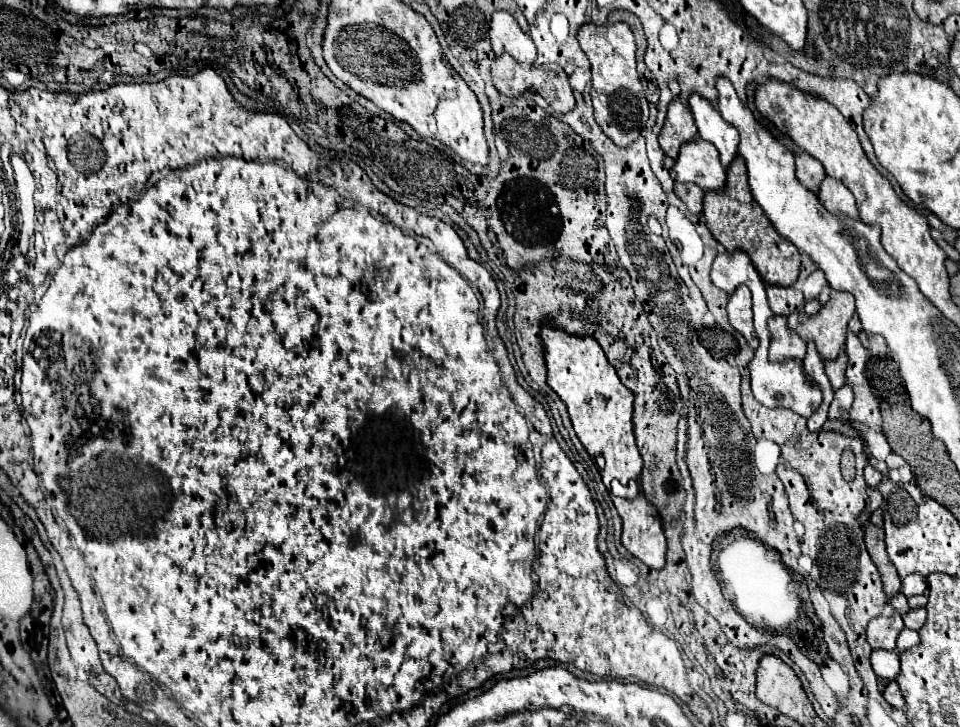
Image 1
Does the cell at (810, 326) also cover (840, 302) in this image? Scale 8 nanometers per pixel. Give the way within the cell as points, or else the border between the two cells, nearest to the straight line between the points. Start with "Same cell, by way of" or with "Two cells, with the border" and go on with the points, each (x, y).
Same cell, by way of (828, 321)

